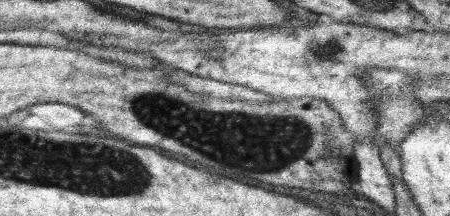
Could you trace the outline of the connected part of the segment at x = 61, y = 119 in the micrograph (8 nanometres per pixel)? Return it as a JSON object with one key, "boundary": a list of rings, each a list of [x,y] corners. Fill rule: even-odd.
{"boundary":[[[36,104],[28,110],[30,114],[40,116],[42,120],[46,120],[54,130],[68,130],[72,132],[74,126],[80,126],[84,120],[84,112],[78,110],[74,106],[66,106],[66,104]]]}

